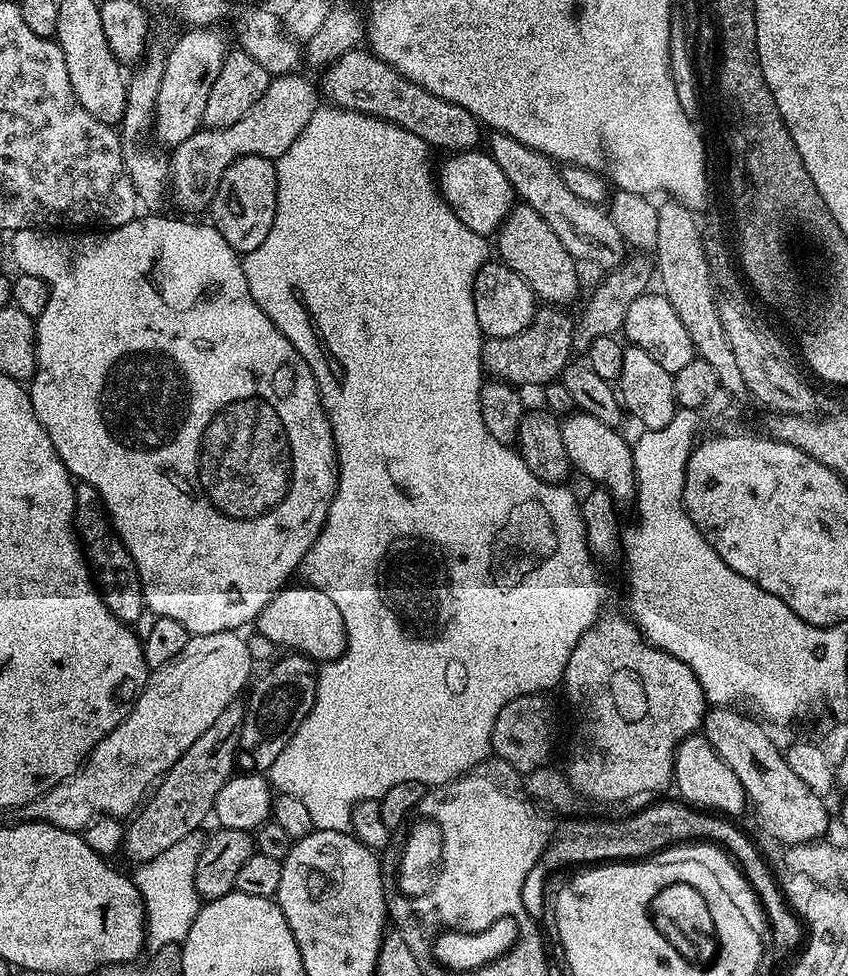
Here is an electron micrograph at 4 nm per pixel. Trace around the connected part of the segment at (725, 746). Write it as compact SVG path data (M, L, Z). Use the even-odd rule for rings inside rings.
M732 706L713 707L704 717L702 735L716 751L718 758L722 758L722 762L726 762L726 766L730 766L730 770L734 772L734 778L738 778L738 782L742 782L742 790L750 805L750 812L752 808L753 814L756 815L757 826L766 835L781 840L784 846L819 841L823 837L820 835L828 828L828 808L824 805L825 797L814 794L814 790L810 790L810 786L806 786L806 782L802 782L802 778L798 778L798 774L794 774L794 770L790 770L790 766L786 766L781 745L778 746L772 741L771 734L763 728L765 725L759 719L751 720L750 717L735 712L736 710Z

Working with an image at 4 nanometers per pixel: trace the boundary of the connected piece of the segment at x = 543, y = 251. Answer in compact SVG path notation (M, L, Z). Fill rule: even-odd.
M517 203L513 207L508 219L500 225L499 232L494 236L494 248L500 251L499 259L514 274L521 276L532 287L532 292L545 305L568 306L568 303L580 292L580 276L576 273L577 261L558 242L554 230L542 222L542 214L528 204ZM496 240L496 244L495 244Z

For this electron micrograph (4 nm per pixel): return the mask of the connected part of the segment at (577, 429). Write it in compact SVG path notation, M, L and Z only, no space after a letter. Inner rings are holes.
M579 410L571 416L563 417L560 424L562 446L566 446L569 465L584 476L589 476L593 485L606 488L612 499L621 505L631 505L636 498L636 475L632 444L624 441L617 429L606 426L598 418Z

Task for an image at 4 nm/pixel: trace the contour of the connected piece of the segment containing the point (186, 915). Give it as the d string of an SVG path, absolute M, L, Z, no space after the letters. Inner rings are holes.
M193 834L174 842L170 850L158 854L153 860L143 861L134 872L136 888L144 900L144 918L146 921L146 944L155 950L171 944L183 945L190 926L194 926L194 918L200 913L202 901L194 874L198 866L202 840Z

